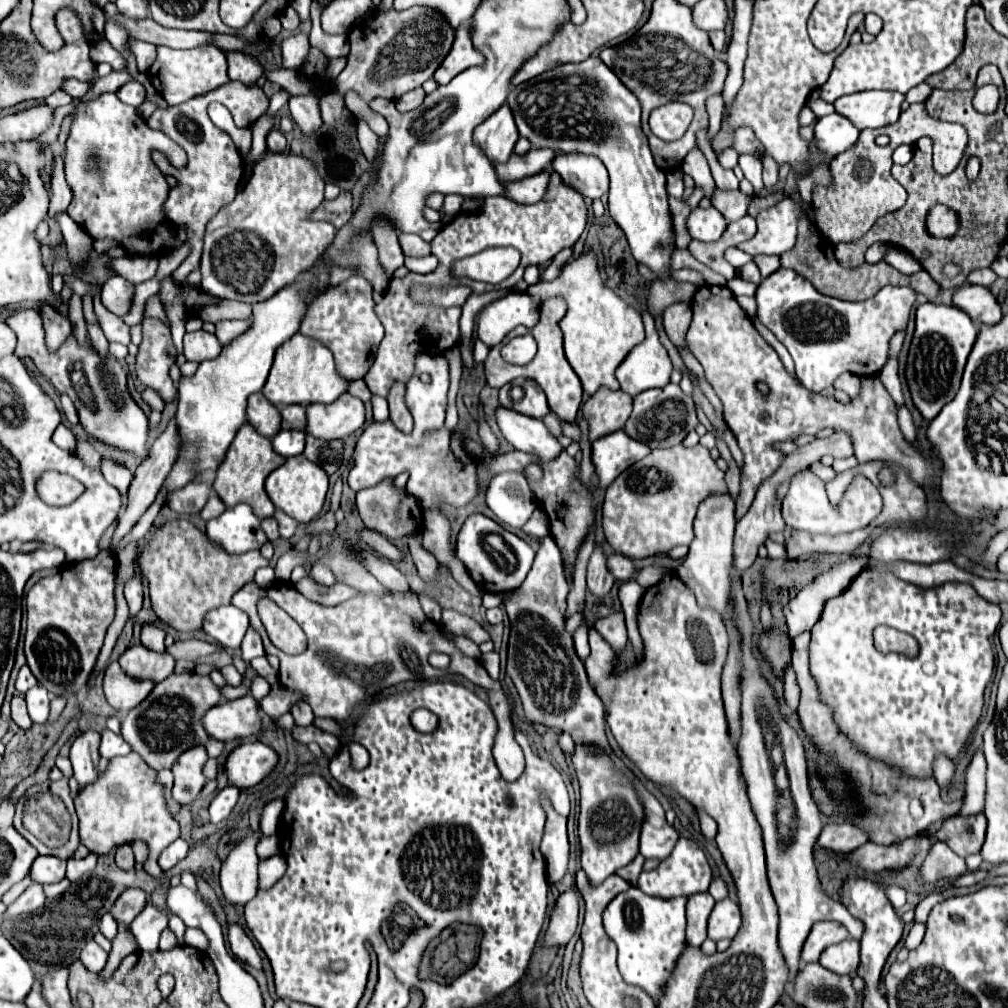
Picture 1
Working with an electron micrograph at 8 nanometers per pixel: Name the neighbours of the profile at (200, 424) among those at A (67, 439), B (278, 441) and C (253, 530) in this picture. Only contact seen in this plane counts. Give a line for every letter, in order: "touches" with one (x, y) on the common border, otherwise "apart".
A: apart
B: apart
C: apart

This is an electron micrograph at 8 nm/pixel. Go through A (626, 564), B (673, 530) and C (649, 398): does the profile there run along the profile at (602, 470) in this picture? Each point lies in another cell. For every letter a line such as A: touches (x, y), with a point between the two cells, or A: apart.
A: apart
B: touches (628, 467)
C: touches (636, 439)

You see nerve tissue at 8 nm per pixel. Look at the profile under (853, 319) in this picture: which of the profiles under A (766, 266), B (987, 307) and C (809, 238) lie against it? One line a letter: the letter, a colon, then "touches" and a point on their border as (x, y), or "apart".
A: touches (771, 273)
B: apart
C: touches (845, 299)

